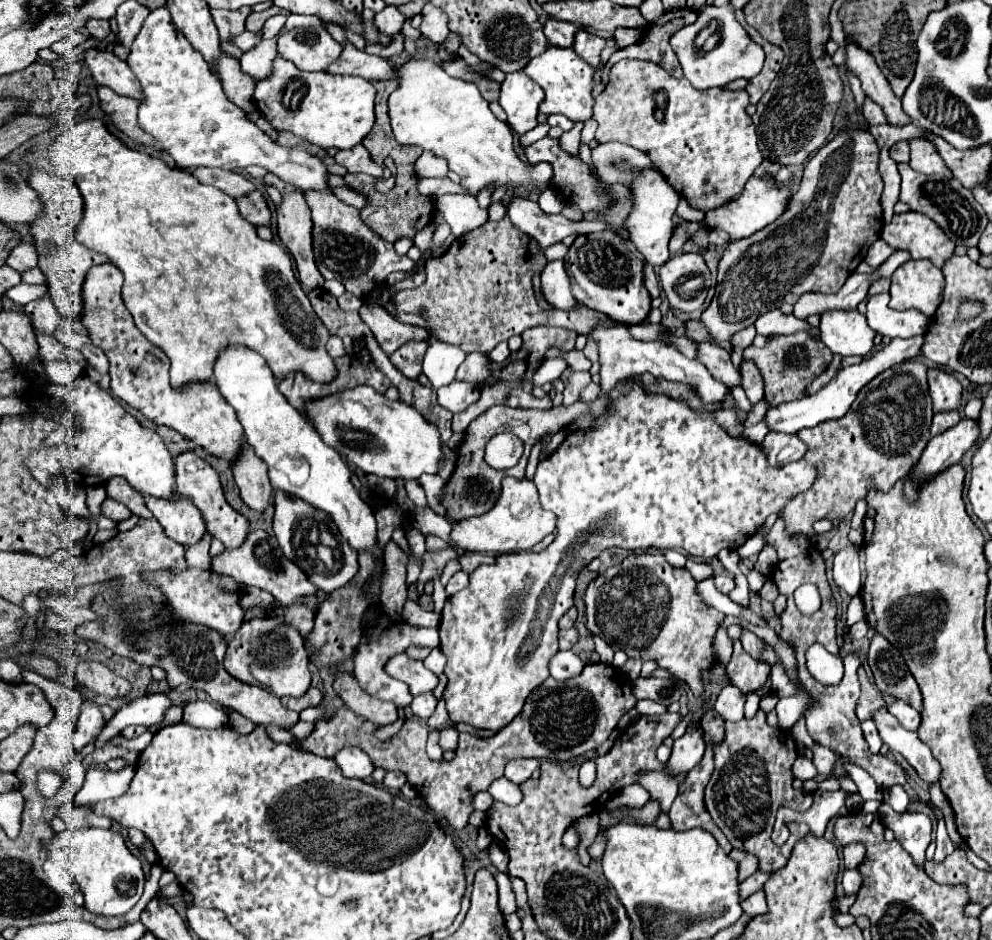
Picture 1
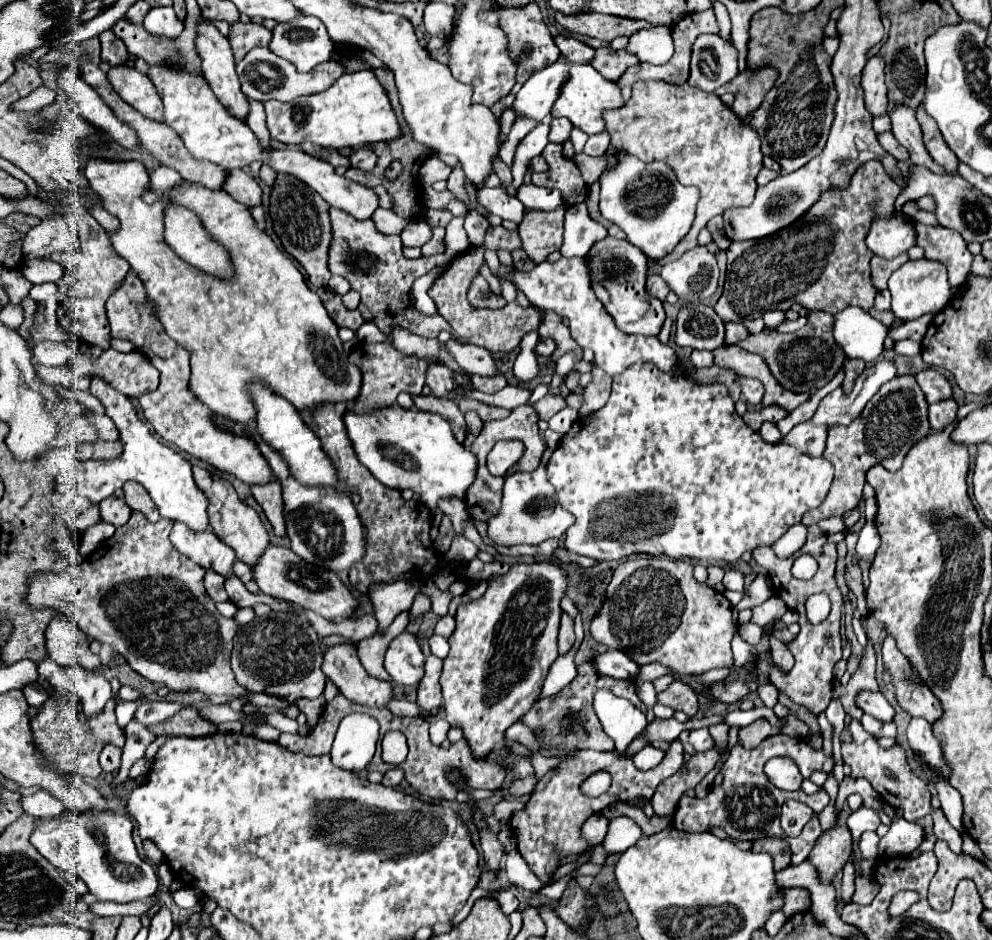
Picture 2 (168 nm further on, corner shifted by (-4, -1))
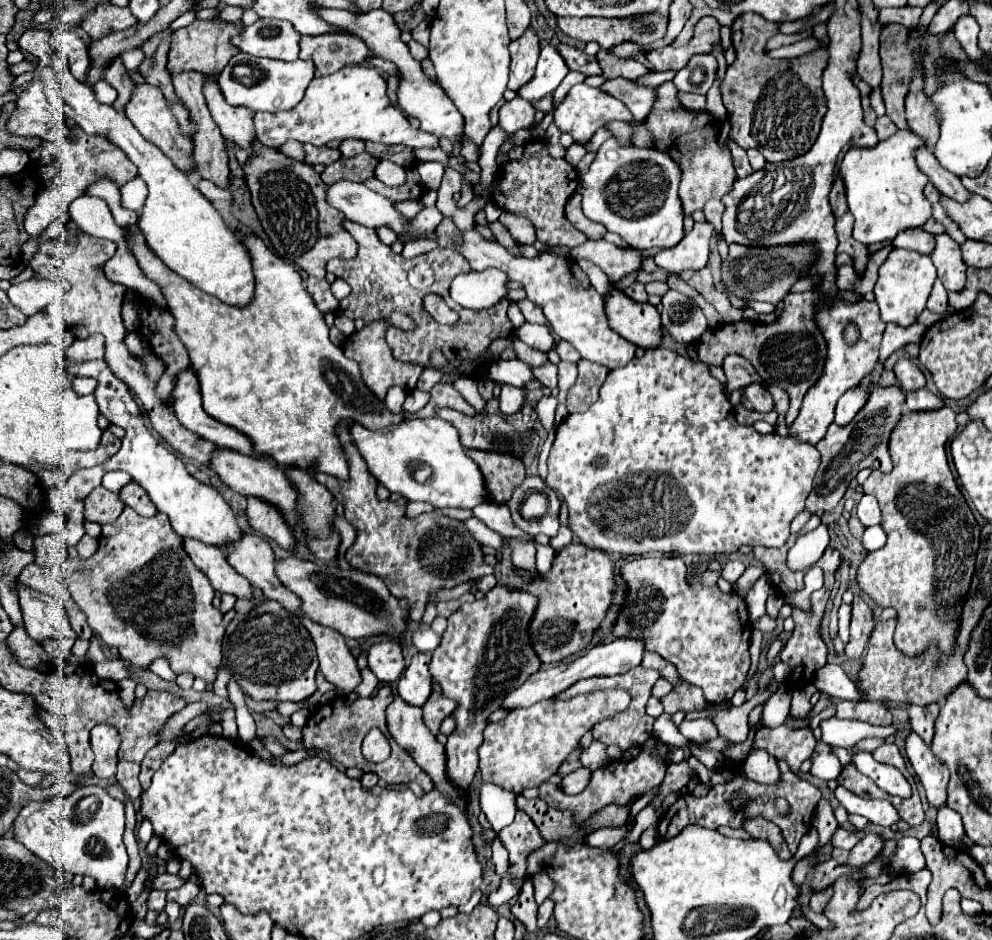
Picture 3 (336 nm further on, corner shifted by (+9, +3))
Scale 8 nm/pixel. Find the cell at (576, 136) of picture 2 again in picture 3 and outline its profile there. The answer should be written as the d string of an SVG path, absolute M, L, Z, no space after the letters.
M572 144L567 149L565 160L567 160L569 164L575 167L585 154L586 150L582 145Z

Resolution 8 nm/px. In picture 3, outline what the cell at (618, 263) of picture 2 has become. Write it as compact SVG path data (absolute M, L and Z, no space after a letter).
M611 290L609 300L605 300L605 312L609 326L631 344L647 350L661 346L661 318L655 306L637 304L623 292Z

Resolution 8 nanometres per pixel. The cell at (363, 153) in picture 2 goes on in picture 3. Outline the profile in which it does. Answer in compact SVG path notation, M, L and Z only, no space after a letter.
M343 140L339 150L341 150L341 154L345 158L351 158L351 156L357 156L357 154L361 154L365 150L365 142L363 140Z

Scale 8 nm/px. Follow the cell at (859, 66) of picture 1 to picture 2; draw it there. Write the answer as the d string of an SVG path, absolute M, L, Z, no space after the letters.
M896 104L894 110L890 112L890 120L892 120L894 138L908 150L912 162L918 166L926 166L932 172L944 174L944 168L938 168L938 164L934 164L934 160L930 158L930 154L924 148L922 130L914 116L914 110L908 108L906 104Z

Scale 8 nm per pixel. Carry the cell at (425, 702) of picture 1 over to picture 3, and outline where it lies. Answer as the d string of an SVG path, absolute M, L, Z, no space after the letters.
M431 652L415 654L409 668L403 672L397 684L399 696L413 706L423 706L431 694L429 662L431 662Z

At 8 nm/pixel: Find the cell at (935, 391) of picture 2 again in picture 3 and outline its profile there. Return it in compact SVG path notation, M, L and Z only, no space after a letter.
M901 358L897 364L895 364L895 376L899 380L899 386L903 390L919 390L919 388L925 388L925 376L923 372L919 370L919 366L911 360L911 358Z

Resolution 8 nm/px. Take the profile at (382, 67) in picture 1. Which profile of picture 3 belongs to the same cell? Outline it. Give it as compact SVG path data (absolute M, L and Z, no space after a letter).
M239 52L223 68L217 82L227 104L231 106L245 106L253 112L259 112L259 110L281 112L281 110L289 110L297 106L303 100L313 74L315 74L315 66L311 60L283 62L283 60L245 56L245 52Z

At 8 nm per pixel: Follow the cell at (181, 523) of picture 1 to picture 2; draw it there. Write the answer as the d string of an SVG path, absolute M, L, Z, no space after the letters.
M174 522L170 542L202 568L210 568L222 576L232 574L232 562L236 560L236 554L210 528L204 532L194 532L186 528L186 524Z

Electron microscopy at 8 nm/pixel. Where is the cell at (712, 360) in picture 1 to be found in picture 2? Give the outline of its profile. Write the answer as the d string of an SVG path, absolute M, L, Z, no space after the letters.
M736 374L736 384L740 386L742 390L742 396L748 404L754 404L758 406L760 400L762 400L762 394L764 394L764 388L760 384L760 380L754 380L754 378L746 378L742 374Z

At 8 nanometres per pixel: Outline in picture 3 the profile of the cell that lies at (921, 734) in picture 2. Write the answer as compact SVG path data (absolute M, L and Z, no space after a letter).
M915 732L909 734L905 748L907 748L907 758L911 760L911 766L925 788L929 806L943 808L947 804L949 768L945 768L945 764L941 764L933 756L931 748L925 746L921 736L917 736Z

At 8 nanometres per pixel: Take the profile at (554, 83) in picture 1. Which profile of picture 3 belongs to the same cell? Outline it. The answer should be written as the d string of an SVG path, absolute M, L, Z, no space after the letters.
M575 84L555 110L555 124L559 126L561 132L571 134L575 144L587 144L599 128L603 128L607 122L613 122L613 120L633 122L635 118L621 100L617 100L613 96L607 96L599 88L589 88L585 84Z

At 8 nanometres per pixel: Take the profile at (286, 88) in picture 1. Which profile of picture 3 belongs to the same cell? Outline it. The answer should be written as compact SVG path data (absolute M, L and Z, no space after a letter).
M345 66L331 76L315 78L303 100L287 112L257 112L255 114L257 140L265 146L279 148L287 140L297 140L303 144L325 146L331 140L371 140L383 144L405 144L411 148L437 146L439 140L433 134L411 128L403 110L395 108L387 96L387 82L379 70L371 66Z

